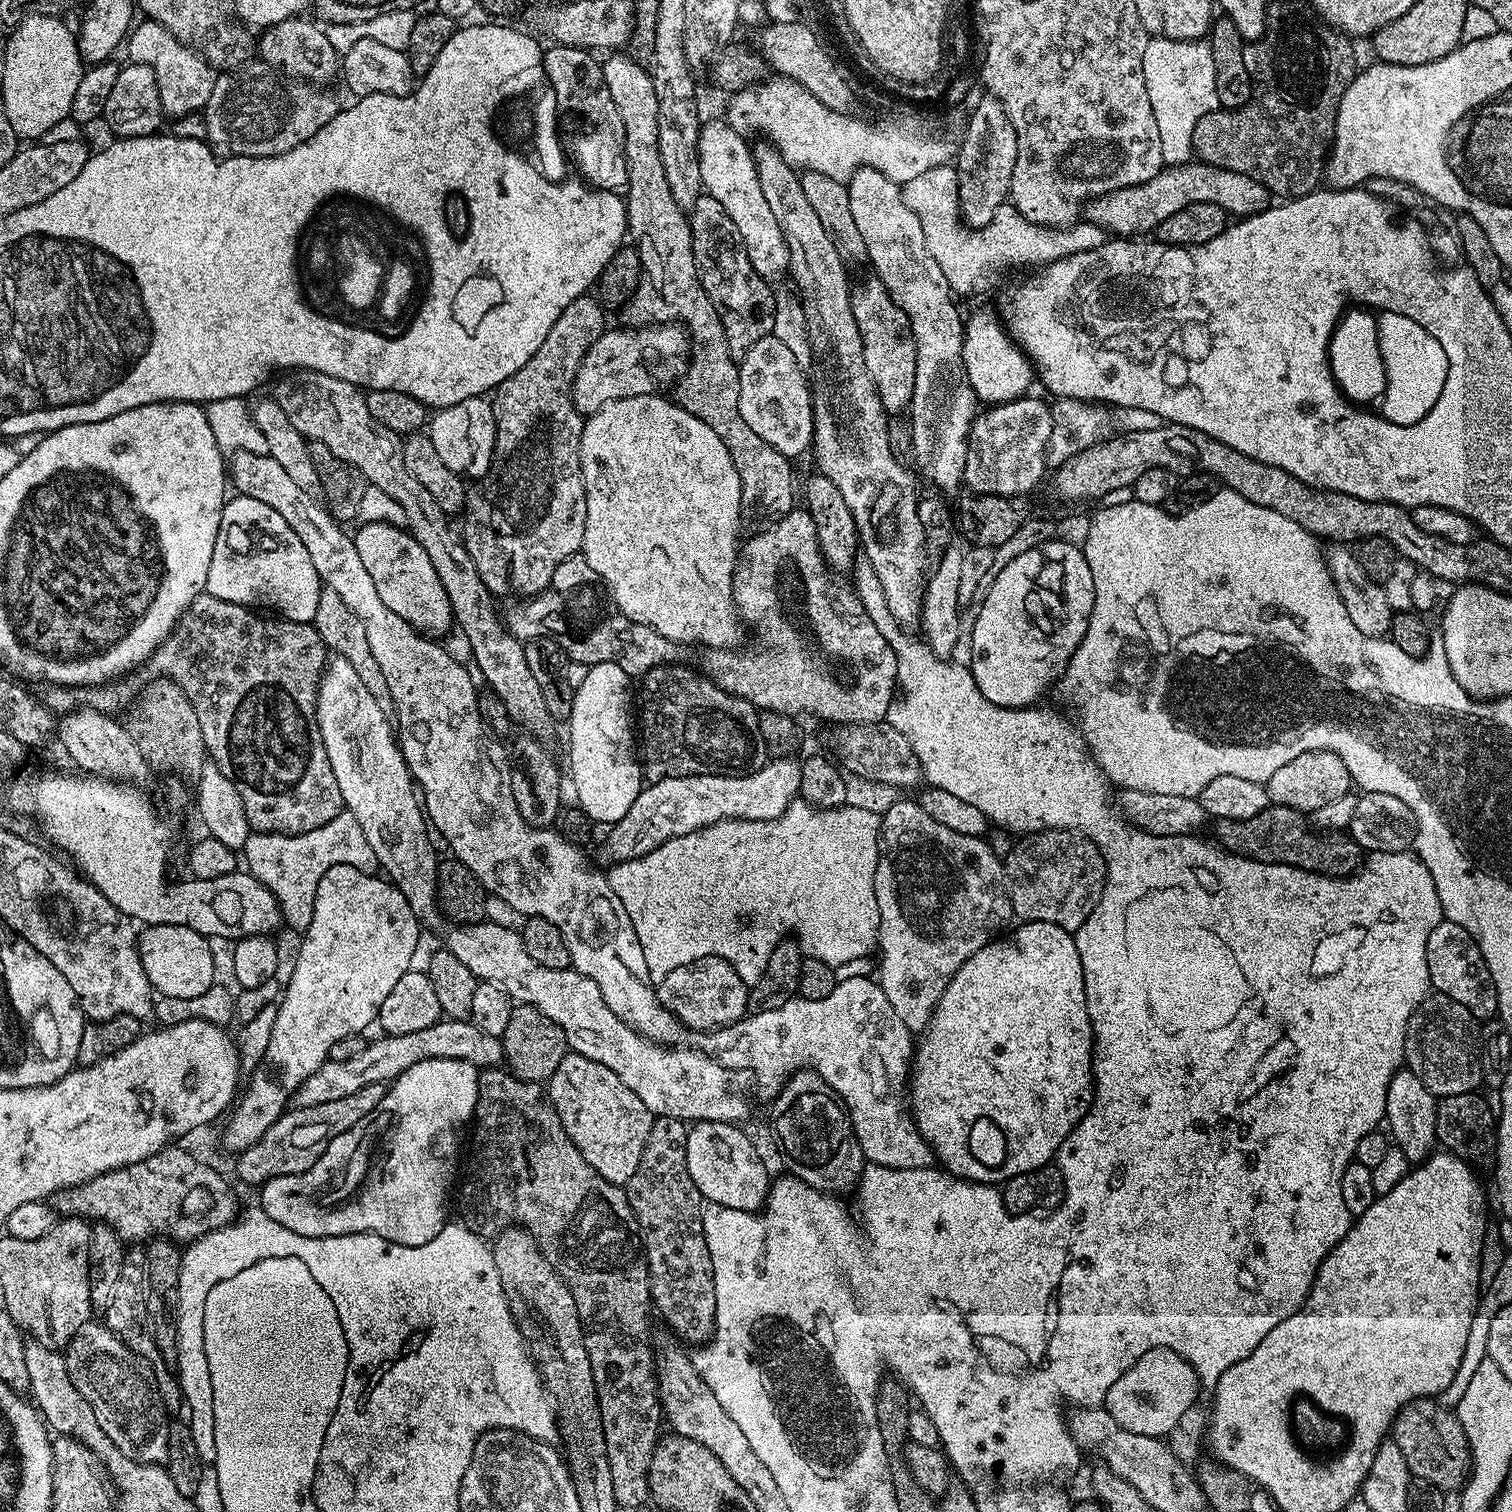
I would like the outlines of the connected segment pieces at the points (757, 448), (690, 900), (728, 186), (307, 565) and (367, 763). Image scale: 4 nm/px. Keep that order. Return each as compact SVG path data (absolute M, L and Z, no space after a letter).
M612 54L607 61L603 61L602 67L604 70L604 77L606 78L606 86L610 90L610 96L614 98L614 106L618 106L618 114L624 123L624 150L623 155L628 158L626 160L626 172L628 168L628 192L626 191L626 203L628 206L628 227L627 231L635 239L634 247L636 251L644 248L644 257L640 259L640 264L648 264L648 272L652 272L652 280L656 280L656 284L660 284L660 292L664 292L664 300L668 300L668 304L664 304L664 308L660 308L660 312L664 312L664 316L672 316L672 312L680 312L680 316L684 316L681 325L686 329L690 337L690 359L686 365L686 371L679 377L678 383L675 385L676 396L675 399L684 407L687 412L694 414L694 418L702 418L702 422L706 422L706 426L710 426L710 430L714 430L714 434L718 434L718 438L722 438L722 442L726 442L726 450L730 454L730 458L734 462L734 466L738 470L738 478L742 482L742 506L740 507L740 518L745 529L749 533L755 534L764 531L765 528L774 526L781 520L784 515L792 511L794 501L792 498L797 497L798 488L792 485L792 464L793 461L789 457L784 456L778 450L774 450L774 446L770 446L770 442L762 442L762 438L758 438L758 434L754 434L754 430L750 430L750 426L746 426L746 422L742 422L742 414L738 410L738 386L740 385L740 369L737 361L734 359L734 353L728 346L728 339L724 333L724 327L720 321L718 310L710 302L710 298L706 294L706 290L700 285L700 271L696 268L696 259L694 258L694 246L692 245L692 226L689 217L686 215L685 209L678 206L678 202L674 202L674 194L670 192L670 182L666 182L666 170L662 168L662 154L658 146L658 94L654 94L654 82L652 81L652 73L647 67L644 68L636 60L631 60L628 56L620 56L624 54Z
M797 798L792 801L787 810L773 820L722 820L716 824L712 824L698 832L686 834L684 837L676 837L673 840L666 841L664 845L658 846L652 853L645 856L634 858L633 860L622 860L611 865L612 869L607 869L606 875L610 886L614 890L614 894L618 894L618 898L622 901L622 906L626 906L626 914L630 914L630 922L634 922L634 934L638 934L638 942L642 946L642 954L646 958L646 970L650 974L653 984L658 985L662 982L662 978L666 978L666 974L670 974L670 970L678 970L678 966L686 966L690 962L694 962L703 956L717 956L726 962L730 962L730 966L734 966L734 970L738 970L738 976L742 978L742 982L752 985L758 982L758 978L762 978L763 963L767 960L768 955L774 950L774 946L778 946L778 942L785 939L789 934L794 934L794 939L800 946L801 952L805 956L813 956L818 958L818 962L826 962L831 968L839 969L840 964L852 964L855 960L860 960L863 956L873 955L874 949L878 944L878 926L880 919L878 918L878 898L874 898L874 870L878 866L878 850L880 849L880 817L881 813L871 812L868 808L852 808L853 806L843 806L841 808L814 808L807 800Z
M724 118L712 120L709 124L707 121L701 127L698 160L702 166L702 182L704 192L718 198L718 202L722 202L722 210L726 210L734 226L738 226L738 234L742 234L746 254L750 258L750 266L754 266L758 275L772 282L775 276L788 272L788 247L778 226L778 218L774 218L774 210L770 210L766 194L762 194L762 182L758 182L752 148L744 139L745 133L739 132Z
M239 494L233 497L225 503L218 538L214 538L210 574L206 574L207 595L253 610L267 610L299 624L312 624L322 585L306 546L302 546L302 538L266 502Z
M333 655L324 665L324 674L320 677L320 687L316 689L316 725L320 731L322 744L326 750L326 758L330 762L330 770L334 770L334 778L338 781L338 790L344 799L344 808L362 826L362 834L366 834L366 842L370 842L370 850L374 850L376 863L385 868L387 879L395 884L401 894L410 902L410 910L414 910L417 920L425 929L436 928L445 923L446 917L438 899L438 859L436 848L428 837L430 824L418 795L417 785L408 764L400 753L397 733L393 721L384 713L381 701L366 685L350 662L344 656Z

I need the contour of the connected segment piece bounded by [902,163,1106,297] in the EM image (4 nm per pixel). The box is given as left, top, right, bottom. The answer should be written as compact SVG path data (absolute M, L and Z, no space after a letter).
M946 163L934 170L925 170L924 173L918 174L918 178L910 178L910 182L906 182L902 186L906 206L910 206L910 210L914 210L914 214L918 214L918 222L922 222L922 234L926 234L926 250L930 250L930 254L934 254L934 262L938 262L938 266L942 266L942 274L946 274L946 282L950 282L950 290L957 297L982 295L992 280L992 271L999 264L1008 264L1011 260L1017 260L1020 264L1043 266L1052 264L1056 260L1062 259L1063 256L1069 256L1075 252L1085 252L1106 243L1106 233L1097 224L1077 222L1067 228L1043 228L1041 224L1035 224L1022 218L1020 211L1011 206L998 209L986 227L979 231L969 230L962 226L958 184L955 167L951 163Z

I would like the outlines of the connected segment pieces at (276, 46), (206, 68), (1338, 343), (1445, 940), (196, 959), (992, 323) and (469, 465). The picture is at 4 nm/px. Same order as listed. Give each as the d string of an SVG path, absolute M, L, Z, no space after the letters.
M293 18L277 24L270 24L258 36L258 56L271 68L283 70L293 80L307 80L309 84L328 86L332 79L337 79L342 68L341 57L330 46L327 31L315 19Z
M147 18L141 21L126 37L127 59L131 63L145 64L150 66L150 70L154 70L154 78L158 82L158 98L162 102L165 117L175 118L199 113L206 106L210 94L214 94L217 69L199 52L174 38L174 34L170 34L170 30L166 30L158 22Z
M1360 300L1356 304L1349 302L1342 306L1342 311L1334 318L1335 326L1330 330L1328 340L1324 340L1324 365L1326 371L1334 378L1334 382L1340 387L1340 393L1347 400L1357 406L1372 406L1379 401L1386 390L1386 366L1382 362L1382 350L1378 346L1377 319L1382 314L1390 312L1388 304L1376 304L1373 300Z
M1441 919L1434 930L1430 930L1430 938L1426 942L1426 966L1430 974L1430 985L1439 995L1454 998L1454 1002L1462 1002L1470 1014L1481 1022L1487 1022L1498 1013L1498 994L1492 985L1490 970L1482 958L1482 950L1474 942L1474 938L1458 922Z
M154 924L145 927L138 936L140 961L153 989L160 996L170 998L198 998L217 983L216 960L212 957L209 937L186 926Z
M976 312L967 317L964 326L964 345L962 346L964 369L968 375L970 386L976 392L977 401L985 405L1004 404L1007 400L1018 400L1024 392L1034 384L1034 365L1025 356L1004 327L999 315L992 312Z
M468 396L466 402L444 406L431 417L426 434L430 442L434 442L434 450L438 450L442 462L446 462L450 470L454 470L462 478L484 476L492 467L496 441L496 423L491 399L484 396Z

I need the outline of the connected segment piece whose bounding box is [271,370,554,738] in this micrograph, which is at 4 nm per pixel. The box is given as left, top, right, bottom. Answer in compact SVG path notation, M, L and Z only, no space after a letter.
M296 370L291 374L281 375L280 378L281 380L273 386L271 395L278 402L278 406L282 406L286 418L290 418L290 426L294 426L294 430L303 434L305 440L322 442L322 446L326 446L326 450L330 450L330 454L342 458L342 462L357 468L369 485L382 490L383 494L388 494L394 502L398 502L398 505L402 506L402 510L405 511L407 531L411 532L412 537L420 543L422 550L426 550L426 554L430 554L430 562L434 562L434 570L438 570L438 578L450 598L455 627L464 631L464 636L468 639L469 646L472 647L471 659L481 668L484 675L483 683L499 695L502 702L506 704L511 723L516 726L521 724L525 733L537 738L545 738L544 736L550 735L554 721L550 712L546 710L542 689L538 686L538 681L534 678L529 663L526 662L524 644L518 638L511 636L505 628L501 609L496 609L497 597L493 596L492 591L486 586L486 582L482 582L482 578L478 574L478 566L474 566L474 558L470 558L457 529L455 532L448 525L449 513L444 512L442 506L438 506L438 502L434 502L430 490L426 490L426 486L422 486L422 482L418 482L418 478L414 478L414 474L410 474L410 470L406 470L406 462L402 458L404 445L401 437L397 436L394 430L386 430L386 426L382 426L382 422L378 422L378 418L374 418L374 414L370 414L367 395L356 385L342 382L342 378L330 378L330 374L307 370Z

